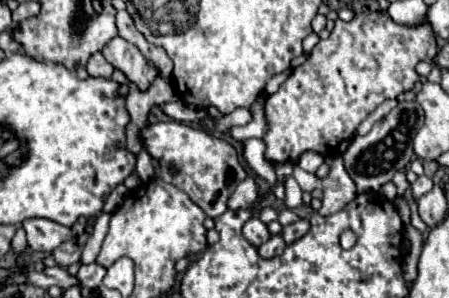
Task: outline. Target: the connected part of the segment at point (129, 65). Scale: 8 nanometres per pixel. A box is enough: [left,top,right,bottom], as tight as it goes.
[102,36,158,90]

